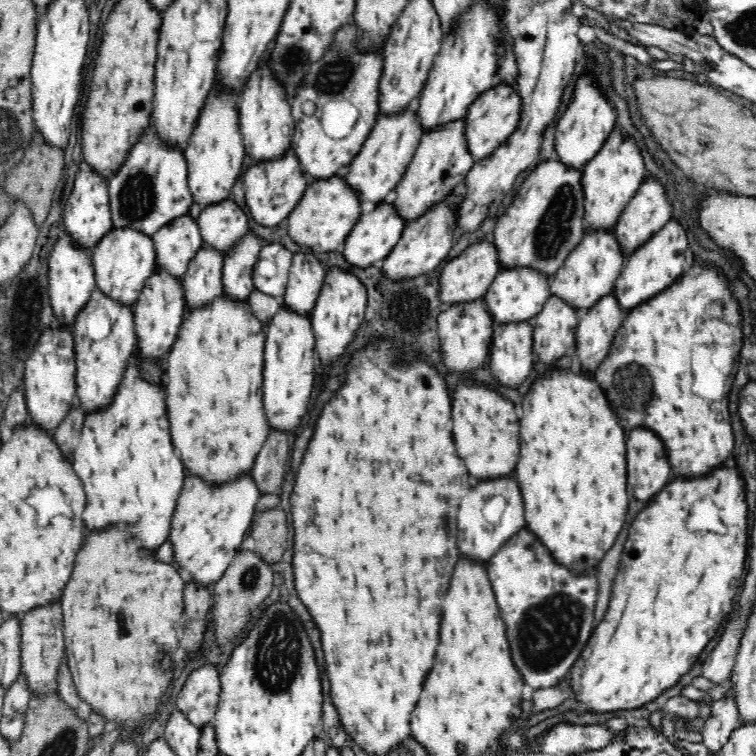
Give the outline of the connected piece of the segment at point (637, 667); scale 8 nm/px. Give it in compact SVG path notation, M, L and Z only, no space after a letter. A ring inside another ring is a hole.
M720 470L714 474L714 478L706 478L706 482L674 482L662 494L658 496L658 502L654 506L642 508L638 512L638 518L634 518L628 530L628 537L620 554L618 574L612 584L612 593L610 594L610 603L604 618L600 623L596 623L590 638L582 648L582 653L574 660L570 666L570 692L572 698L580 704L578 709L586 710L590 714L608 714L608 712L618 712L618 710L640 710L646 704L652 704L666 690L674 688L682 676L692 670L692 667L700 660L700 654L706 650L706 646L718 630L723 628L722 623L726 622L728 615L732 612L734 601L740 595L743 587L742 572L746 564L748 549L748 532L746 531L747 508L744 501L744 484L738 478L736 470Z

